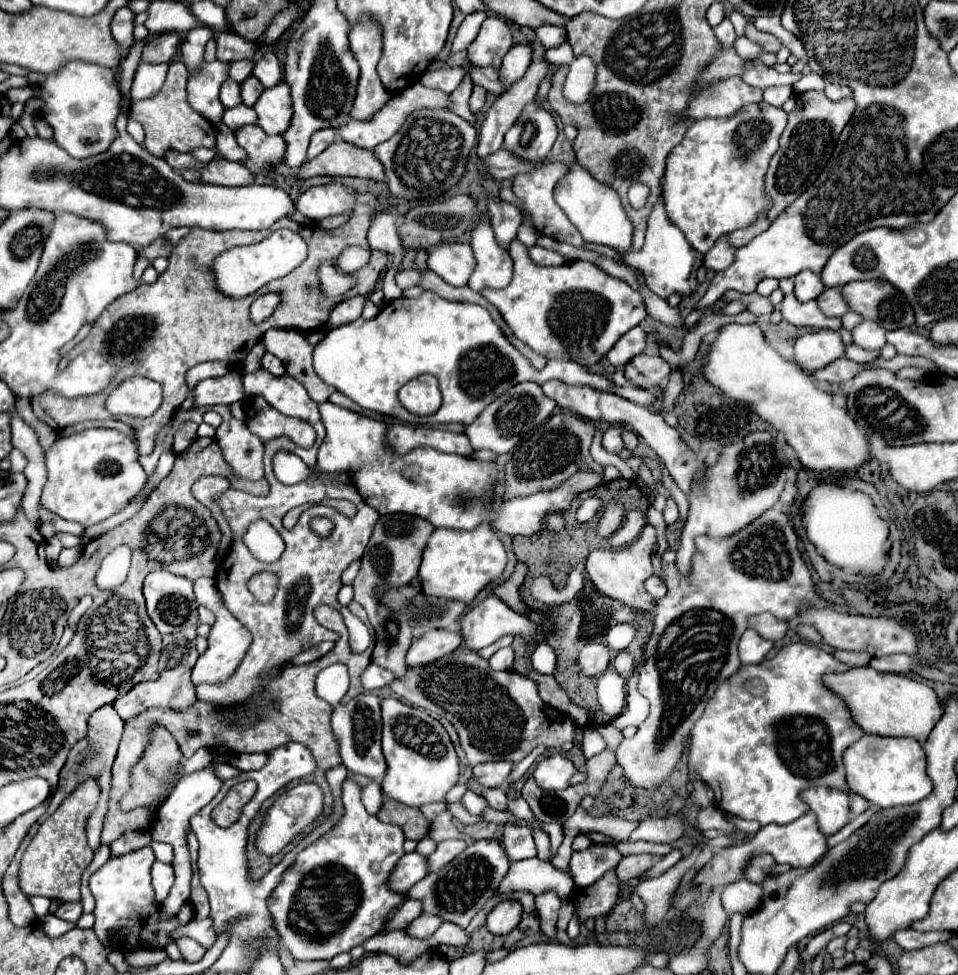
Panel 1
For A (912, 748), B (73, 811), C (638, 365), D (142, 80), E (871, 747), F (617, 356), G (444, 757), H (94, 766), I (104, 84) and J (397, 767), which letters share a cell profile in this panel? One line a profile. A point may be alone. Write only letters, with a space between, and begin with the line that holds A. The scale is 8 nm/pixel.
A E
B
C
D
F
G J
H
I

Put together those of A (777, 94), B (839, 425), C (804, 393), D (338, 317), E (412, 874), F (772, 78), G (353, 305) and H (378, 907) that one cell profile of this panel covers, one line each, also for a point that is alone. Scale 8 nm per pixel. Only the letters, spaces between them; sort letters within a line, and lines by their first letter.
A
B C
D G
E
F
H

